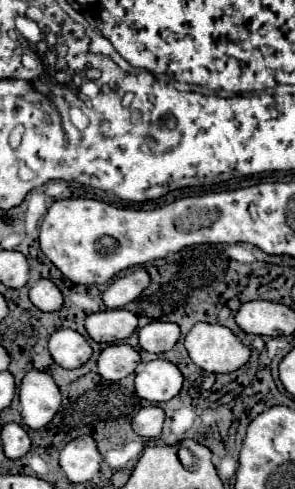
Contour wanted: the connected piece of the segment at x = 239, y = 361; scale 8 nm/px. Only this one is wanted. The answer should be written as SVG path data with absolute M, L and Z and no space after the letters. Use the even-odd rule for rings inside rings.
M197 323L187 333L185 347L193 363L209 373L233 373L245 367L251 357L251 349L219 323Z

